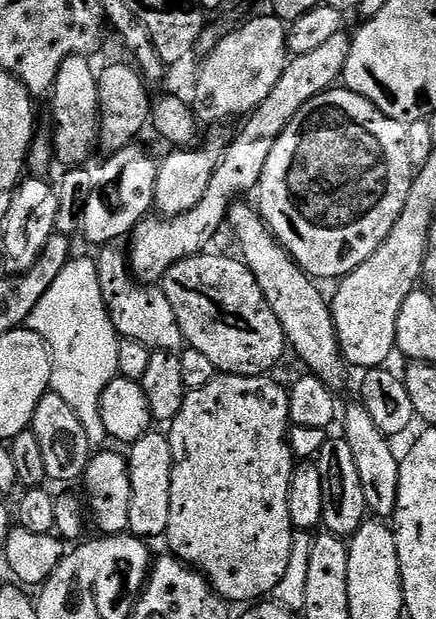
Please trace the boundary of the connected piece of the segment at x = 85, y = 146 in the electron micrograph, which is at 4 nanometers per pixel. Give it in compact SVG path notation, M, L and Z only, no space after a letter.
M69 55L61 61L49 92L51 119L55 122L53 155L63 165L81 165L91 155L91 146L97 143L97 114L99 111L99 87L96 68L87 64L81 55Z

